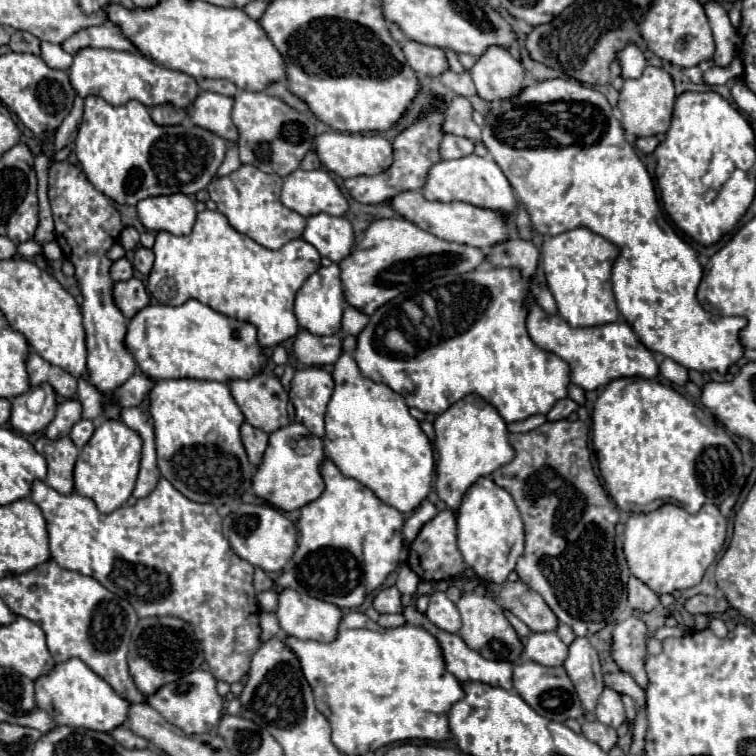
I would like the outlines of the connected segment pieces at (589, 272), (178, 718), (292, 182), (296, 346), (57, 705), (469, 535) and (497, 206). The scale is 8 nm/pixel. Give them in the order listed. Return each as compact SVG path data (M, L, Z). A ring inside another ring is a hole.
M585 226L545 238L541 246L541 258L547 286L557 302L557 312L569 326L601 326L619 318L619 310L611 290L611 266L617 256L617 246Z
M193 670L187 676L161 686L155 694L147 696L147 704L155 708L169 724L181 728L185 734L203 734L215 728L221 720L223 698L215 690L217 680L207 670Z
M295 170L289 176L285 176L283 188L281 188L281 202L299 212L301 216L313 216L313 214L331 214L331 216L343 216L349 210L349 202L335 184L335 180L327 174L327 170Z
M301 328L293 342L293 354L305 366L333 364L341 356L341 334L313 336Z
M77 658L55 664L45 676L35 680L35 702L39 708L45 708L45 712L49 712L57 724L99 732L111 732L113 728L121 726L127 720L129 708L127 700L115 694L115 690L103 678L99 678Z
M479 478L465 492L457 510L457 544L467 568L485 582L503 584L517 558L523 554L523 522L521 514L503 488L493 484L491 478Z
M477 154L457 158L457 160L441 160L437 162L427 178L427 184L423 188L423 194L427 200L439 200L439 202L453 202L461 200L479 208L489 208L495 212L501 212L509 218L513 218L515 210L519 208L519 202L513 194L513 188L507 180L507 176L501 172L501 168L491 158L481 158Z

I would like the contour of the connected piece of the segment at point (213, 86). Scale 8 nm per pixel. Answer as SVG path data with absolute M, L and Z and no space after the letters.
M201 80L199 86L203 90L211 90L211 92L217 92L217 94L223 94L223 96L233 96L237 92L237 86L233 88L233 84L229 80Z

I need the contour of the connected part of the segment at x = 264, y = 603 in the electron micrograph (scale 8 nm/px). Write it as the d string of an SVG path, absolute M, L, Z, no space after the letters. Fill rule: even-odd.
M261 592L257 596L257 602L259 602L261 612L271 612L271 602L277 602L277 594L275 592Z

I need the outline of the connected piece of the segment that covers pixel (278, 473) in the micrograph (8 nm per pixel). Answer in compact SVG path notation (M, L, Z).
M291 422L285 428L271 432L263 460L253 476L253 494L283 512L297 510L317 500L325 490L325 482L319 474L319 466L325 458L323 454L325 452L321 446L321 438L313 436L299 422Z

